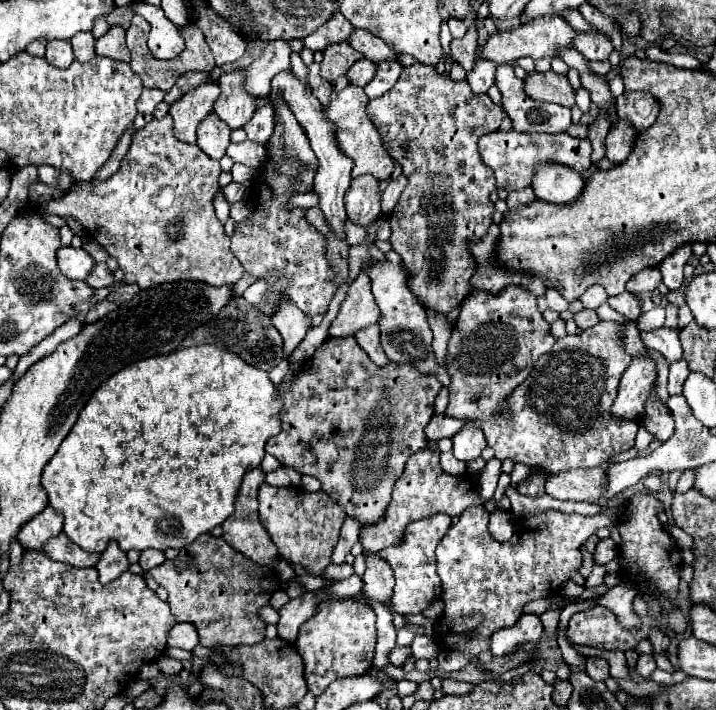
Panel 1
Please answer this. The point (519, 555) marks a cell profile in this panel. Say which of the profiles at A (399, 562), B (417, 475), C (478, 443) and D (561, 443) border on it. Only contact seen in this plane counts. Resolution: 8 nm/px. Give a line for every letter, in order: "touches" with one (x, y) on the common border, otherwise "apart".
A: touches (436, 561)
B: touches (468, 507)
C: apart
D: apart

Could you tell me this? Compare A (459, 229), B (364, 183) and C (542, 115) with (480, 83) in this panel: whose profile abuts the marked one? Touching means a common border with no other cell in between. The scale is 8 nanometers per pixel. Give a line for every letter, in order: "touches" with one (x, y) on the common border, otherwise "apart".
A: touches (472, 89)
B: apart
C: touches (495, 74)

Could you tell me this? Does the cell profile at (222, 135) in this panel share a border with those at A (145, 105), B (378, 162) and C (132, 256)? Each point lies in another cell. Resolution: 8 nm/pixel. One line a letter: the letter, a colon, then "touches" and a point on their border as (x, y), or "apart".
A: apart
B: apart
C: touches (206, 153)

